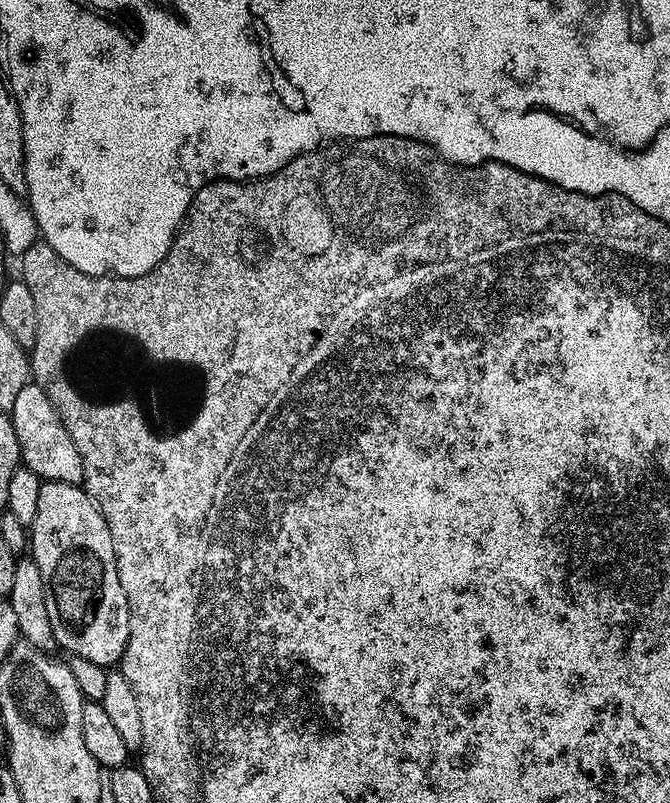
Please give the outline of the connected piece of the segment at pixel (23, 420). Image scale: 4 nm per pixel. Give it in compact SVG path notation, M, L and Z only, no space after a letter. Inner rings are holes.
M34 382L22 386L10 415L14 434L18 438L23 467L34 470L34 474L38 474L41 481L83 485L82 454L78 454L78 446L74 446L74 438L70 438L58 410L54 410L54 402L46 398L46 390L42 390L42 386Z

